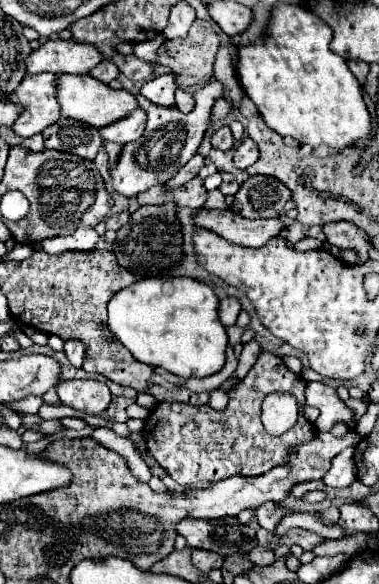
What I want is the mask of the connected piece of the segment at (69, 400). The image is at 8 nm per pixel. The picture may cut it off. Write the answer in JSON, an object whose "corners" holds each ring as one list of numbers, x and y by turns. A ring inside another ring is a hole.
{"corners":[[64,381,58,385,62,405,100,415,110,405,110,389,102,381]]}

